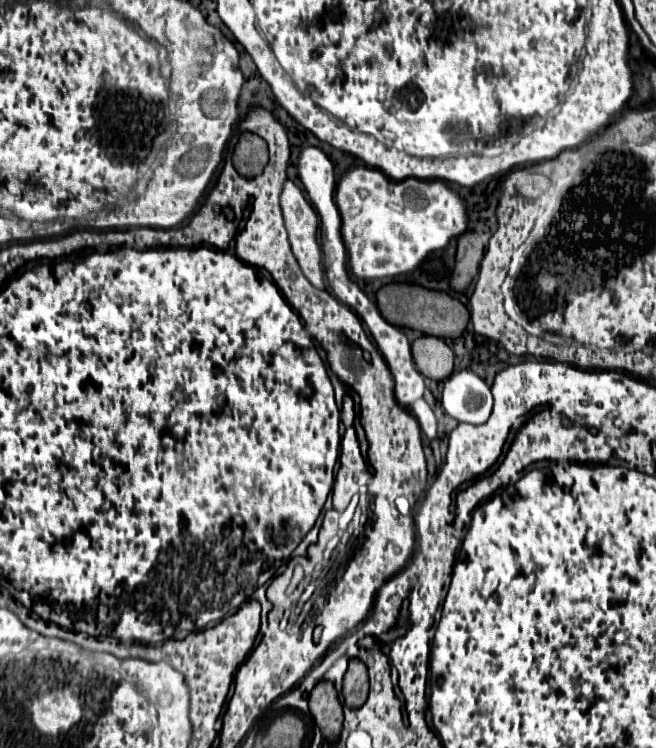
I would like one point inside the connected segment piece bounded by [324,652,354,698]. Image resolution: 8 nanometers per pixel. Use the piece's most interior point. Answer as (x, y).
(335, 674)

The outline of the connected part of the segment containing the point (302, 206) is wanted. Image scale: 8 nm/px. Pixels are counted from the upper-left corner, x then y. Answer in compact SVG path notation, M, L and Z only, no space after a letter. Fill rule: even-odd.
M286 180L282 194L280 194L280 208L282 208L282 216L284 216L284 226L288 230L288 240L290 240L290 248L304 272L304 276L316 286L316 288L324 288L324 268L322 268L322 252L320 246L316 242L316 232L318 232L318 216L312 210L312 206L308 204L308 200L304 198L302 190Z

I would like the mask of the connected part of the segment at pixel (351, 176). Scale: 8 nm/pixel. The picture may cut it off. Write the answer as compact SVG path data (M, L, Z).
M352 166L336 186L336 206L342 216L342 240L348 254L348 270L358 280L378 280L414 272L422 262L438 250L444 250L452 238L468 230L468 212L464 200L440 180L390 180L384 172L370 166Z

